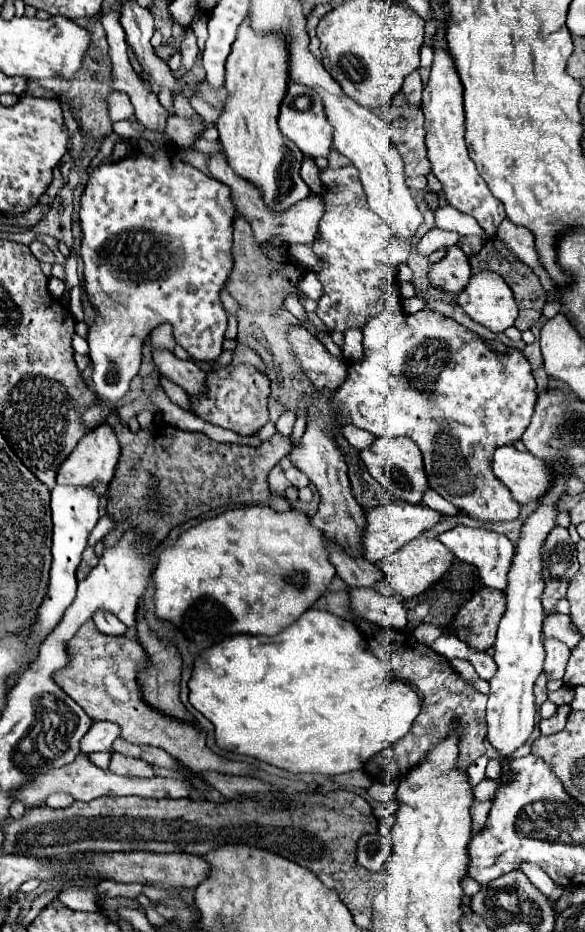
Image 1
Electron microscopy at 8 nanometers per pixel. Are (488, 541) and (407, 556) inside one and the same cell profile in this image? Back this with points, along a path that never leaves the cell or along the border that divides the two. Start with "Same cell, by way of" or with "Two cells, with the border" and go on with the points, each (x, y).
Two cells, with the border (438, 538), (453, 552), (456, 560)

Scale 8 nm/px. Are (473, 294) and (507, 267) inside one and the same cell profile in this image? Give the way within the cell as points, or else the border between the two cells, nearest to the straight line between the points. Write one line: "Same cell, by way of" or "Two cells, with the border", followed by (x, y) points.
Two cells, with the border (472, 273), (478, 274), (482, 271), (490, 270), (501, 275), (501, 278), (505, 280), (513, 291), (518, 306), (518, 316), (514, 325)

